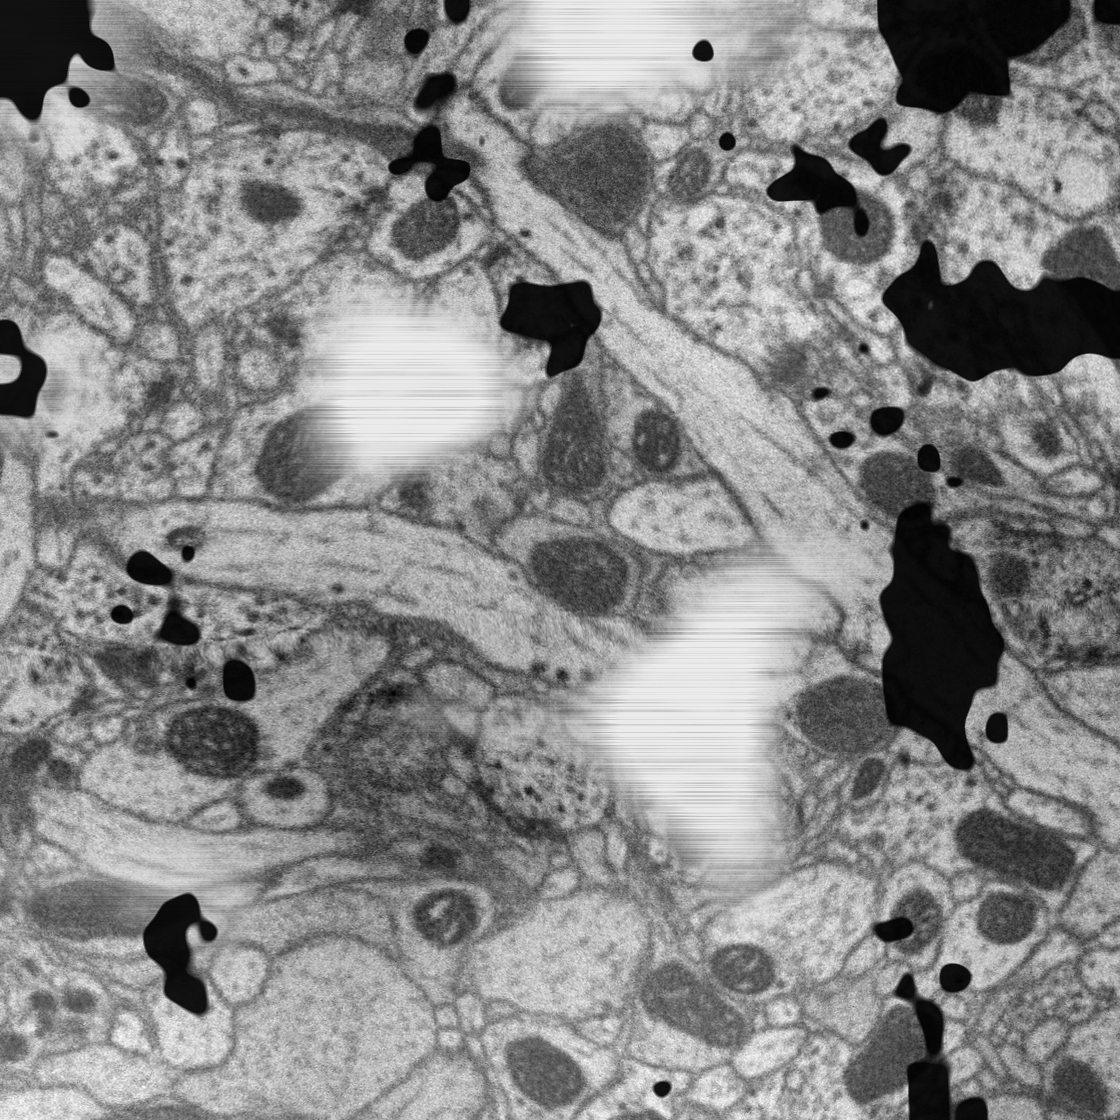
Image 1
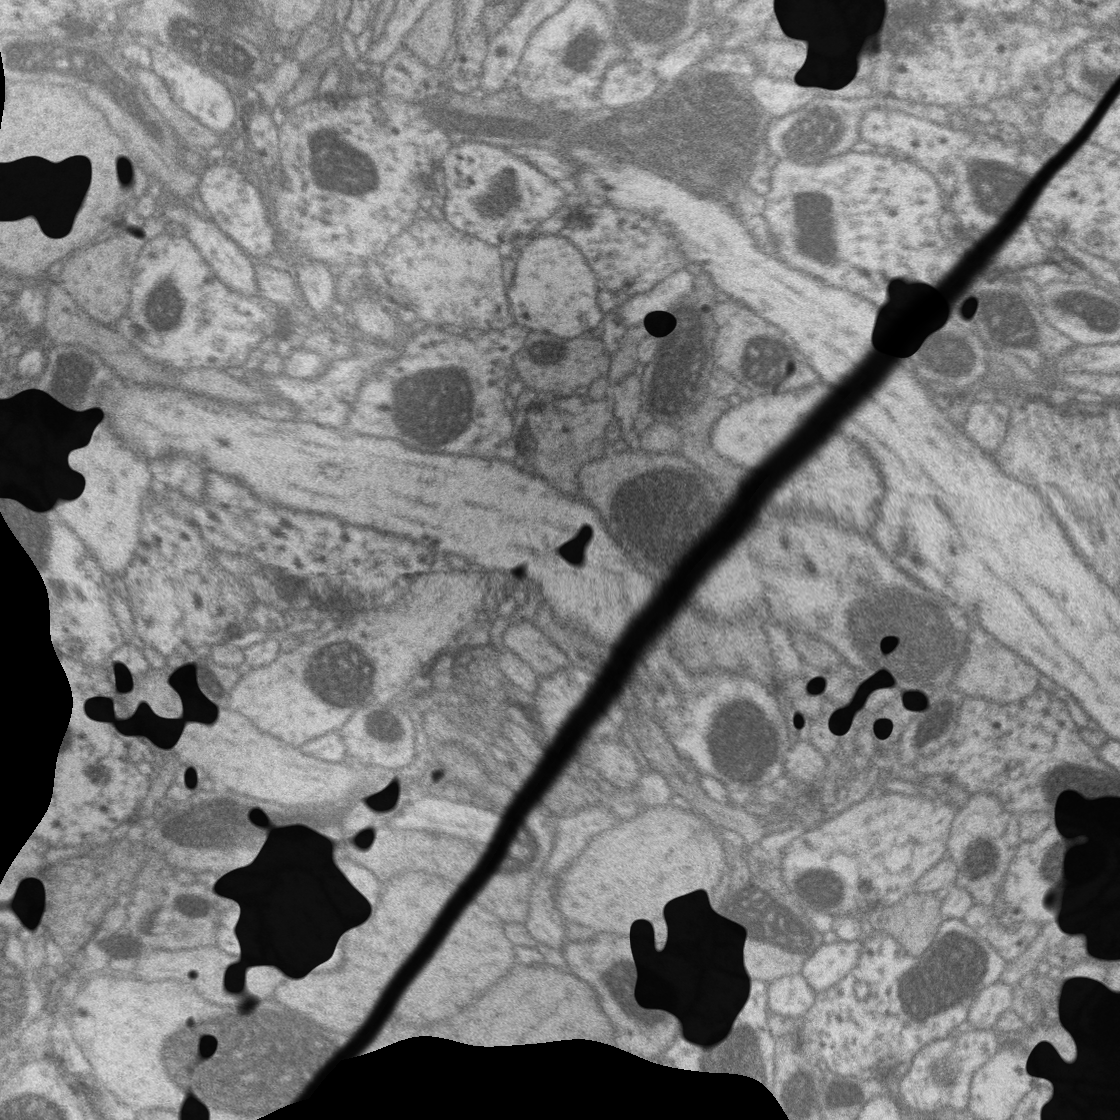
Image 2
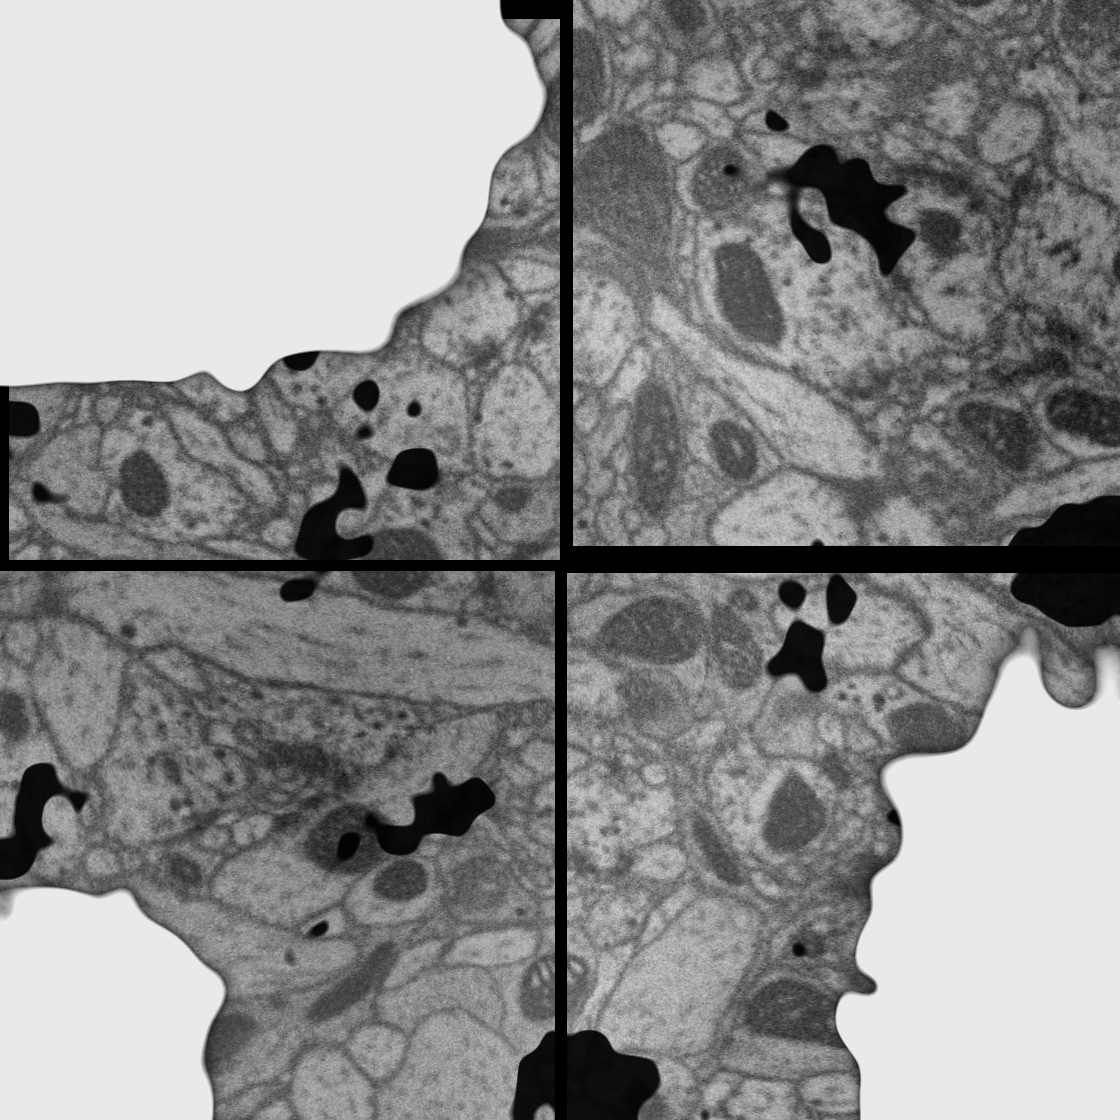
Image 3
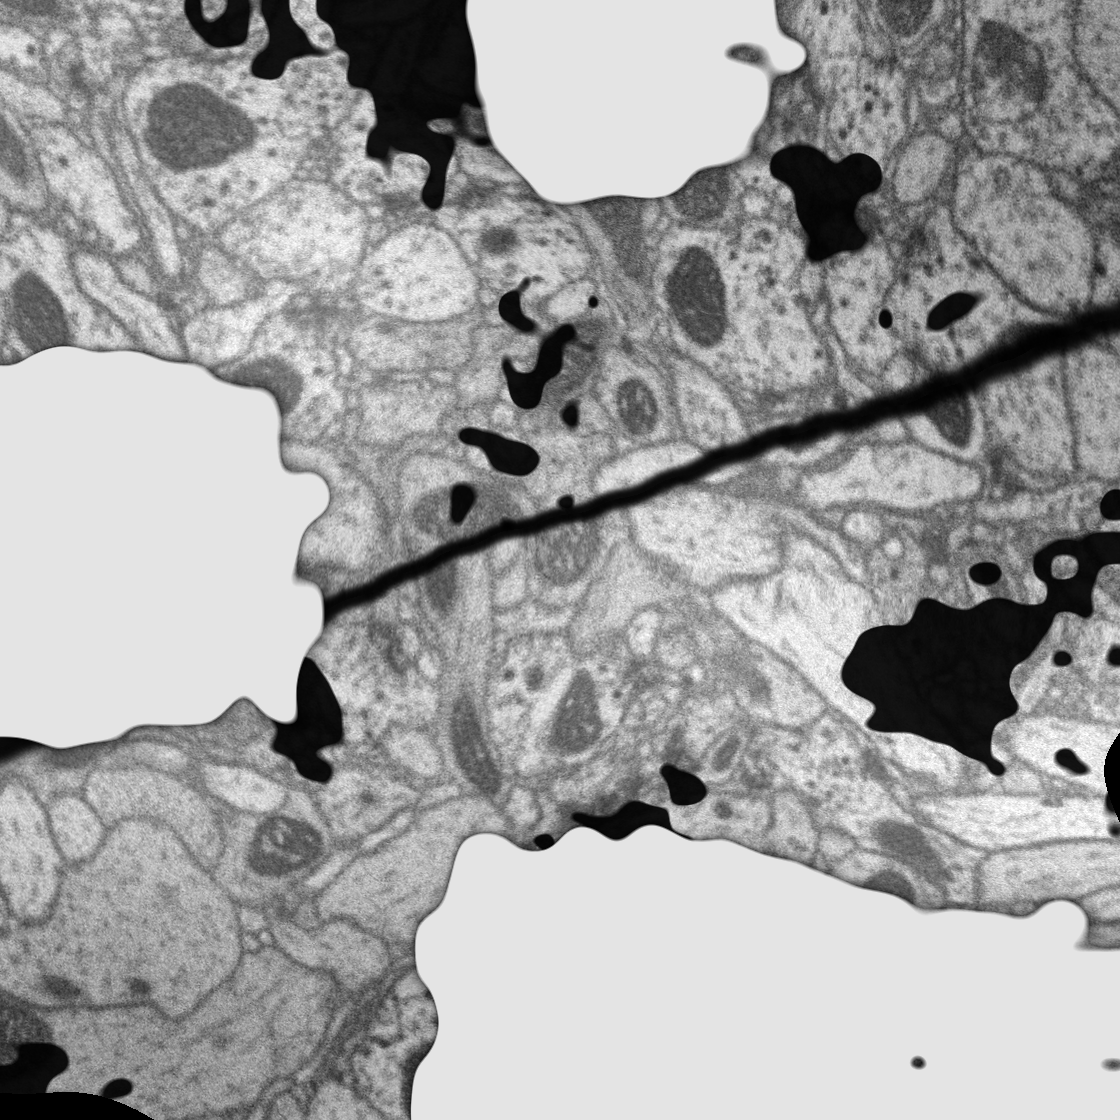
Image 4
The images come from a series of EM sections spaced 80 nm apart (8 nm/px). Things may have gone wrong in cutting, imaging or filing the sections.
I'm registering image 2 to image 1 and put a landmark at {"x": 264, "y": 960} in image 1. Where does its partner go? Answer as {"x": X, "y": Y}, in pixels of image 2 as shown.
{"x": 373, "y": 889}

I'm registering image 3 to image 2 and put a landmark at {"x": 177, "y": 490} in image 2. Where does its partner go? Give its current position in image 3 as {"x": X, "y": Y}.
{"x": 159, "y": 666}

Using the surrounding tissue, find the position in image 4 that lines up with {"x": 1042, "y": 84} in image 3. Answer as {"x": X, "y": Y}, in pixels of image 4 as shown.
{"x": 939, "y": 129}

